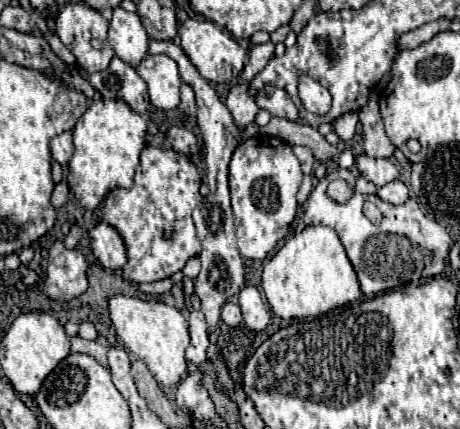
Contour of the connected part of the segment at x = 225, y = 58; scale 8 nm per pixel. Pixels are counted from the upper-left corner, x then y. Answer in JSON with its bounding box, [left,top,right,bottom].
[178,19,248,83]

